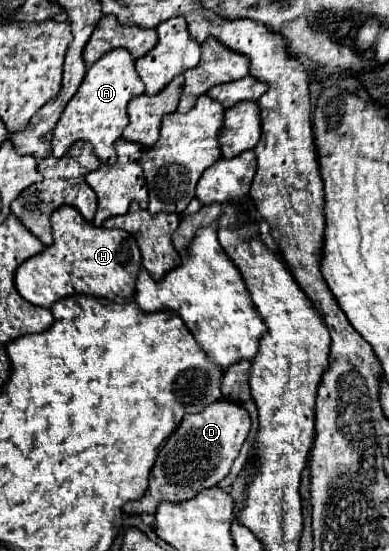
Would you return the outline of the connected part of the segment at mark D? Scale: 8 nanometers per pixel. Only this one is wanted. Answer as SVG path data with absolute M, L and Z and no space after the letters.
M216 401L204 411L184 415L178 429L170 435L166 445L160 449L156 463L150 471L150 487L144 497L128 501L122 509L126 513L156 513L162 501L186 501L204 489L214 487L224 479L232 467L232 461L240 453L242 443L250 431L248 411L230 401Z

